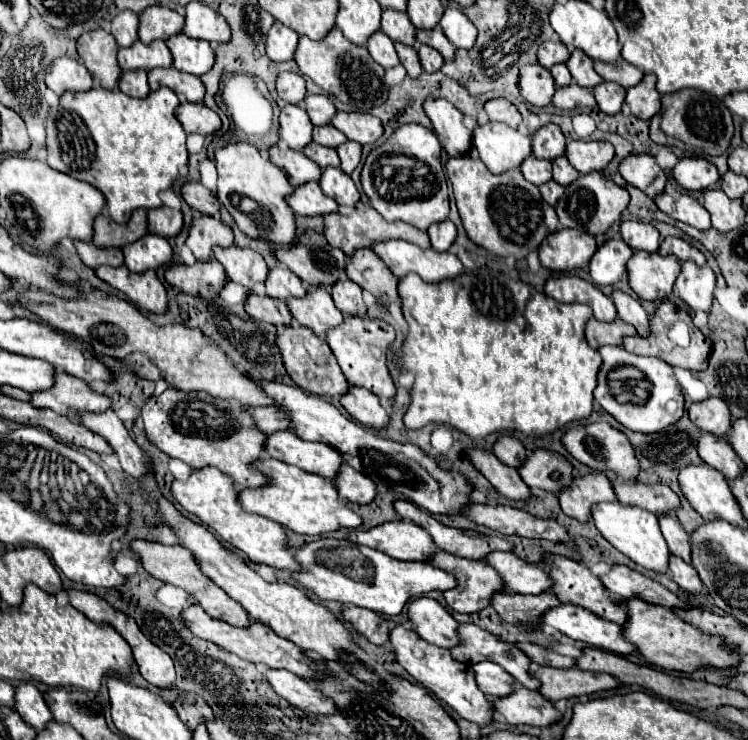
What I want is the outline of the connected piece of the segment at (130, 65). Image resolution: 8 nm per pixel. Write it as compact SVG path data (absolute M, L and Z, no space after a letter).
M136 41L134 47L126 47L118 51L118 63L122 71L136 71L136 69L152 71L158 67L168 69L172 67L172 55L164 41L158 41L152 45L144 45Z

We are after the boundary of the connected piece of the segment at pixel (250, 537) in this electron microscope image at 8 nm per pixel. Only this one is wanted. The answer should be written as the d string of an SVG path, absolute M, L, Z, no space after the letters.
M214 467L194 469L186 481L174 479L170 489L172 489L174 499L180 503L180 507L184 511L196 515L224 543L242 551L254 563L266 563L276 569L290 569L290 571L300 569L294 555L286 547L286 535L282 531L282 525L278 525L262 515L252 515L252 513L242 511L238 505L236 489L234 489L232 481L228 477L224 477L220 471L216 471Z

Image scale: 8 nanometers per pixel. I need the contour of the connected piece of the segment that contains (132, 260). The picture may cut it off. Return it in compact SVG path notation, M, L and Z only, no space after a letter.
M144 235L144 239L138 239L136 243L122 249L126 267L134 273L146 273L150 269L158 269L162 265L172 263L174 251L164 237L156 235Z

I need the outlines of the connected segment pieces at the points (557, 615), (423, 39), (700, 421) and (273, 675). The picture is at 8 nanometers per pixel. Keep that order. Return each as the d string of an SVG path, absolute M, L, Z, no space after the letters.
M558 605L540 615L540 621L552 625L570 639L584 641L590 647L606 649L620 655L634 653L634 645L626 643L620 633L620 625L600 619L598 615L576 607L576 605Z
M436 27L434 31L418 31L418 43L426 43L426 45L434 47L444 57L444 61L452 61L454 59L456 49L446 39L446 35L444 35L444 31L440 27Z
M710 397L708 401L702 403L694 403L688 409L692 423L704 431L710 433L714 437L722 437L726 439L732 427L732 415L728 411L728 405L722 399Z
M266 669L264 677L272 685L272 689L294 707L300 707L316 715L338 713L332 701L324 699L324 695L320 695L320 691L314 691L314 687L308 681L286 669Z

